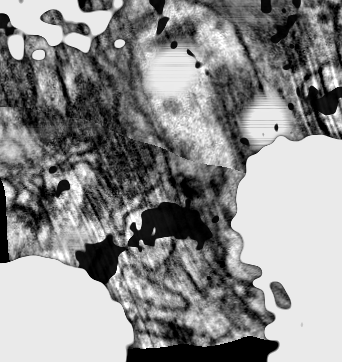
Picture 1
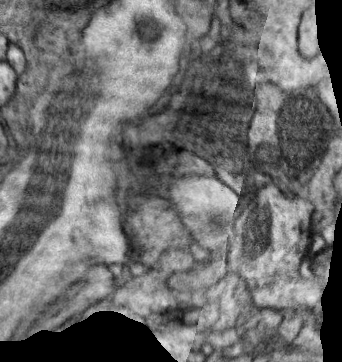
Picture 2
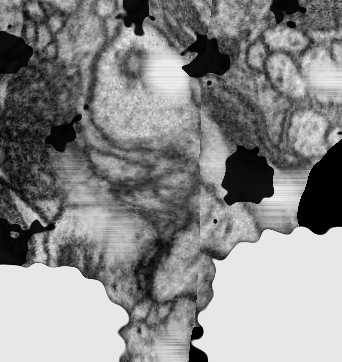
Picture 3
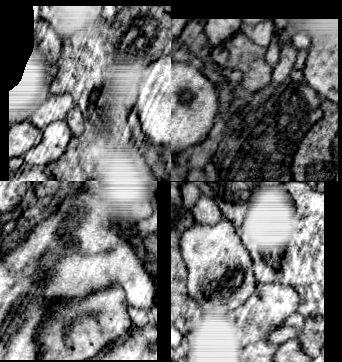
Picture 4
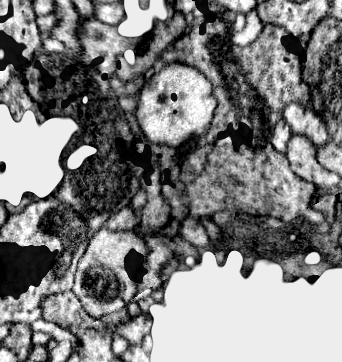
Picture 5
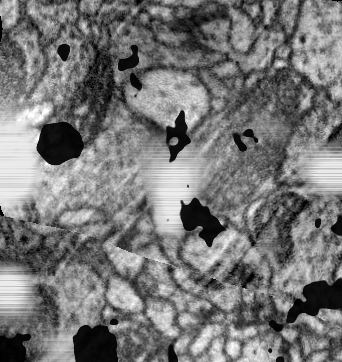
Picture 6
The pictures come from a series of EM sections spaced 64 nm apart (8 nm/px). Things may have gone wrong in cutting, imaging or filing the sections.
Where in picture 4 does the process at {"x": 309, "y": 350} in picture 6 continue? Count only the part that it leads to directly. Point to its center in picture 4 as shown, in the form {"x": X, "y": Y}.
{"x": 317, "y": 330}

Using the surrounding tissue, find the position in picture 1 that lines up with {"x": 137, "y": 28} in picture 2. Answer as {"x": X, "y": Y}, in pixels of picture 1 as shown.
{"x": 190, "y": 39}

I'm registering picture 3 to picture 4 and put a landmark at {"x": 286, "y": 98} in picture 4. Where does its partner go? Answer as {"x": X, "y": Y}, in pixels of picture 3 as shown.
{"x": 33, "y": 63}

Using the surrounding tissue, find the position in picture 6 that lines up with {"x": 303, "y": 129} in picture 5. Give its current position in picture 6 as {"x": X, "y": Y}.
{"x": 32, "y": 120}

